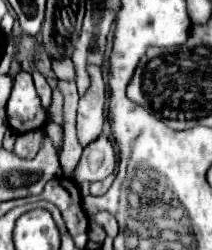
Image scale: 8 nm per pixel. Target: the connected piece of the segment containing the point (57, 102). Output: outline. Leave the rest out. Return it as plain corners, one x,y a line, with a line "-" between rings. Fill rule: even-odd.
54,89
54,97
52,97
52,105
48,109
48,117
50,117
50,121
54,121
62,127
62,95
58,93
58,89

